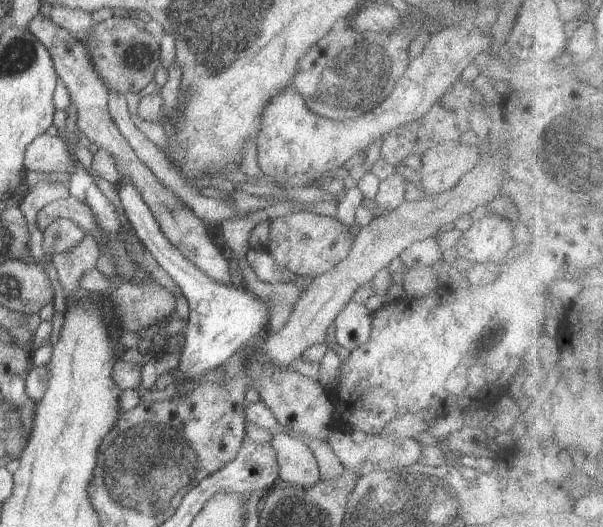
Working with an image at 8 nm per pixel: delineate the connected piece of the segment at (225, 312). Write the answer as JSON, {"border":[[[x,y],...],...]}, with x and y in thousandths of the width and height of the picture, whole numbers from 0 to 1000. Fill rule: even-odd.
{"border":[[[201,338],[192,349],[199,380],[212,421],[216,421],[227,455],[252,482],[272,514],[295,539],[302,558],[313,577],[313,607],[305,630],[305,657],[299,672],[297,689],[287,706],[290,729],[302,732],[302,748],[310,748],[335,713],[360,694],[368,694],[381,677],[395,668],[416,641],[441,634],[441,619],[448,607],[444,581],[434,565],[428,565],[418,550],[406,546],[396,533],[388,541],[368,539],[345,528],[325,501],[312,493],[302,478],[295,476],[259,421],[245,389],[219,349],[216,338]]]}

